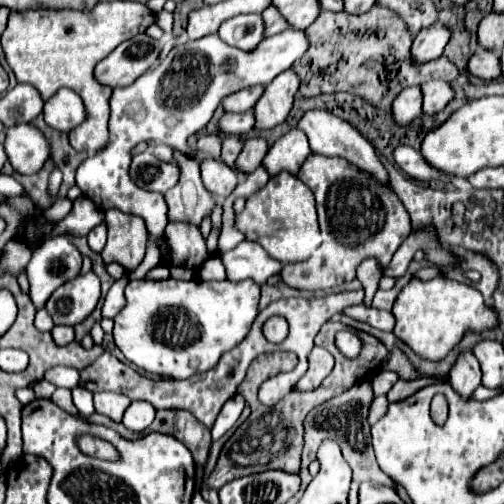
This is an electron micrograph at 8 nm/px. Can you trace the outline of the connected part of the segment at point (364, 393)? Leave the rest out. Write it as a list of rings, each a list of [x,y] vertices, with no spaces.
[[[361,380],[357,382],[353,388],[345,390],[341,396],[335,396],[333,400],[327,400],[325,404],[313,408],[313,412],[309,412],[309,416],[303,422],[305,428],[305,436],[303,436],[303,454],[301,454],[301,476],[303,476],[303,486],[309,484],[309,476],[307,476],[307,466],[309,462],[315,460],[315,450],[321,442],[321,438],[333,438],[339,442],[343,456],[347,460],[347,464],[351,466],[353,472],[357,472],[357,476],[369,476],[369,480],[377,482],[377,484],[385,484],[391,486],[393,482],[389,480],[389,476],[385,476],[381,472],[381,468],[375,462],[375,454],[373,454],[373,446],[371,446],[371,434],[369,434],[369,424],[365,422],[367,416],[367,408],[373,400],[373,392],[371,392],[371,382],[369,380]]]

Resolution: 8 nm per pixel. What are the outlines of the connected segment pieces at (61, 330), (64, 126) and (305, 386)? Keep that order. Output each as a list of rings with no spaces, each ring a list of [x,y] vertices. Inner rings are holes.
[[[53,326],[51,336],[57,346],[65,346],[73,340],[73,328],[71,326]]]
[[[61,88],[53,98],[45,102],[45,122],[51,128],[69,132],[85,120],[83,100],[69,88]]]
[[[313,348],[311,354],[309,354],[309,370],[305,372],[305,376],[295,384],[293,390],[297,392],[307,392],[307,390],[313,390],[317,388],[317,384],[323,382],[323,378],[331,372],[333,368],[333,356],[331,352],[327,352],[325,348]]]

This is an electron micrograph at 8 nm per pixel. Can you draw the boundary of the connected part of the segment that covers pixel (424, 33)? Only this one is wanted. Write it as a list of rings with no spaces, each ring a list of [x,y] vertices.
[[[433,24],[421,30],[413,38],[413,46],[411,46],[413,64],[427,64],[431,60],[437,60],[443,54],[447,42],[449,42],[449,30],[441,24]]]

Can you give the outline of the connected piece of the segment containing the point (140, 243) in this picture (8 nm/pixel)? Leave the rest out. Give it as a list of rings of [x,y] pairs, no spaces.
[[[115,208],[105,212],[105,220],[109,228],[107,244],[101,252],[105,264],[119,262],[125,270],[135,270],[145,256],[149,238],[145,222],[139,216],[125,214]]]

